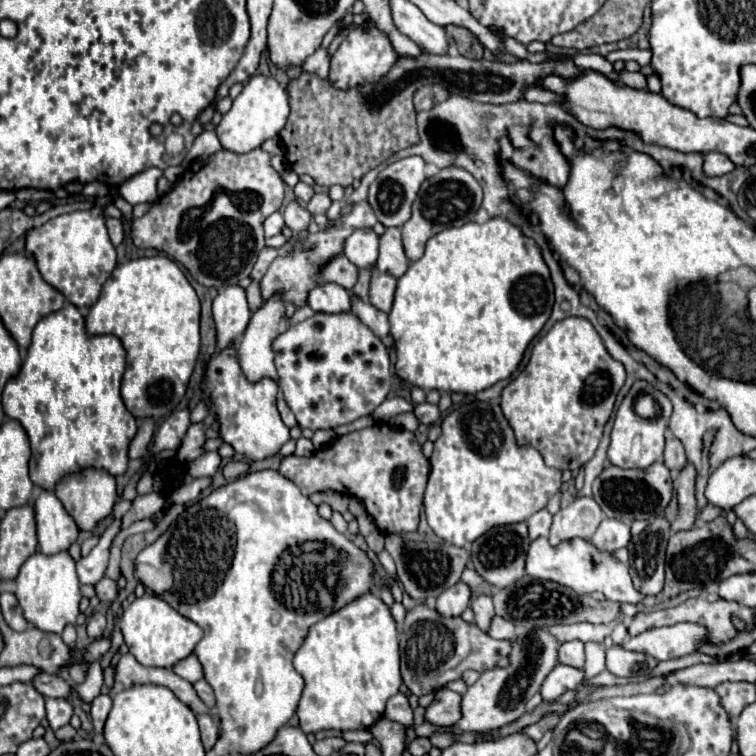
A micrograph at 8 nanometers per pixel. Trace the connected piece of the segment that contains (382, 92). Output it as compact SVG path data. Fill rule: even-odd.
M450 52L448 56L428 56L422 54L420 58L398 58L392 72L380 80L378 84L366 84L364 88L354 90L338 90L330 86L328 80L320 80L306 70L302 70L298 80L290 80L288 96L290 96L290 118L280 132L280 140L286 150L286 164L296 174L308 174L316 180L318 186L350 186L354 180L368 174L378 164L386 162L390 156L398 154L404 148L410 148L412 144L418 144L418 124L416 124L416 110L412 104L412 96L422 86L434 86L440 84L442 88L448 88L450 92L456 92L458 96L476 100L476 102L490 102L490 104L510 104L516 102L524 90L528 90L540 76L544 74L560 74L564 78L576 76L580 70L570 62L546 62L546 64L530 64L524 60L518 60L514 64L506 64L500 60L468 60L460 56L458 52Z

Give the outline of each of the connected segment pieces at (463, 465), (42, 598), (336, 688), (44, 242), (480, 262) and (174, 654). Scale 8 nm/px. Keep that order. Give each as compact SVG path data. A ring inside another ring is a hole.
M480 400L454 408L442 420L442 436L434 442L430 464L432 470L424 494L426 520L438 538L454 546L468 546L472 540L488 532L488 528L516 524L530 518L534 512L546 508L548 500L560 490L562 484L560 470L546 466L540 452L536 452L532 446L516 446L514 432L506 422L500 406Z
M40 552L32 554L22 564L20 574L16 578L16 586L16 598L20 602L20 608L24 610L24 618L34 628L50 634L62 634L68 624L76 626L78 604L82 600L82 594L74 560L68 556L68 552L60 552L56 556L44 556Z
M364 594L352 604L344 606L340 612L334 612L332 616L326 616L324 620L316 622L294 656L294 668L302 674L306 682L296 712L304 734L316 734L320 730L346 732L370 728L376 720L382 718L388 698L398 694L398 688L402 684L398 630L388 606L376 594Z
M98 208L60 214L30 228L26 234L24 254L32 256L40 276L78 308L88 308L98 300L104 280L116 268L116 248L108 238L104 216Z
M490 218L484 224L468 222L468 224L458 226L458 228L446 228L446 230L438 232L436 236L432 236L428 240L424 256L420 260L416 260L416 262L410 262L408 270L398 278L398 286L396 286L396 294L394 294L394 306L392 306L390 314L388 314L390 332L394 336L396 354L398 354L398 360L396 360L396 376L402 382L408 382L410 386L418 386L422 390L444 390L444 392L476 394L476 392L480 392L484 388L490 388L498 380L510 378L512 372L518 368L526 346L544 328L546 320L550 318L552 304L554 304L554 288L552 288L550 272L548 272L548 266L546 266L546 262L542 258L540 248L536 246L536 242L532 238L528 238L508 218Z
M144 594L142 598L136 598L124 610L124 614L120 618L120 630L124 634L124 642L134 658L142 666L158 666L158 668L172 668L174 664L178 664L180 660L190 656L194 646L204 636L204 632L198 624L194 624L192 620L178 614L160 596L152 596L152 594Z

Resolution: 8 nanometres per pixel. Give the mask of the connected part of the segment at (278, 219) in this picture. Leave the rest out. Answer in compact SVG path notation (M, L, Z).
M274 212L270 214L266 220L264 220L264 232L266 232L266 238L272 238L276 234L280 234L284 228L284 218L280 212Z

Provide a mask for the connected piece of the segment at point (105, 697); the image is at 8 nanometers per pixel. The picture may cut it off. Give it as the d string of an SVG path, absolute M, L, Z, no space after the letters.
M98 694L92 702L92 708L90 708L90 718L92 718L92 724L94 724L94 730L100 734L102 728L104 728L104 722L108 718L108 712L112 708L112 696L110 694Z

